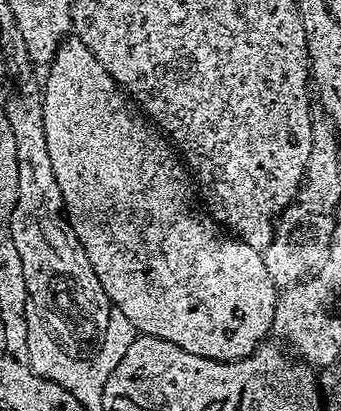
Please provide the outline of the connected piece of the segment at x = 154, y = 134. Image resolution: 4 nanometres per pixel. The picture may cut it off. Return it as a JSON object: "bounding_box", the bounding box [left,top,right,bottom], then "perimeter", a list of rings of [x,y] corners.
{"bounding_box":[42,35,278,361],"perimeter":[[[75,35],[69,36],[67,41],[60,46],[52,64],[47,66],[48,78],[42,81],[42,96],[44,99],[44,126],[46,127],[46,148],[50,151],[50,164],[54,167],[54,176],[58,179],[58,187],[62,187],[62,199],[64,211],[68,214],[68,222],[78,235],[78,243],[86,251],[86,259],[90,259],[90,267],[94,267],[94,275],[98,275],[106,295],[112,301],[113,306],[130,319],[137,334],[146,337],[157,337],[186,351],[190,355],[202,355],[206,359],[215,361],[241,361],[255,353],[261,345],[265,344],[266,338],[272,333],[272,320],[276,314],[278,300],[278,286],[275,279],[266,271],[264,254],[261,250],[242,243],[237,237],[225,231],[211,216],[199,213],[192,206],[188,198],[188,181],[190,173],[183,160],[178,156],[175,148],[170,144],[167,136],[161,130],[150,124],[149,118],[130,100],[129,94],[117,85],[116,80],[94,59],[94,51],[86,47]]]}

